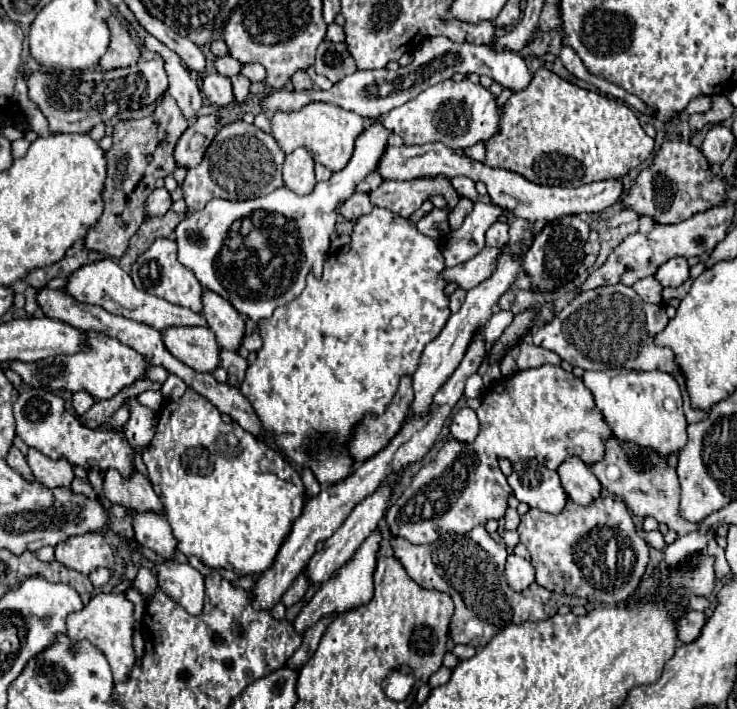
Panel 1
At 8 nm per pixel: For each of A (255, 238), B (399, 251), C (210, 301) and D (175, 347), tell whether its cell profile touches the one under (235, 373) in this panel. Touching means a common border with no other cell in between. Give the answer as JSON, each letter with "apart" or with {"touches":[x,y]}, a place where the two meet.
{"A":"apart","B":{"touches":[244,377]},"C":{"touches":[229,349]},"D":{"touches":[219,357]}}

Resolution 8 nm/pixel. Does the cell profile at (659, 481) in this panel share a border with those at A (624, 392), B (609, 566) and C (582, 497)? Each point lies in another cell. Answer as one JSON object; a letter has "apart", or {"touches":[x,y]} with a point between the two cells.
{"A":{"touches":[640,444]},"B":{"touches":[625,505]},"C":{"touches":[595,477]}}

